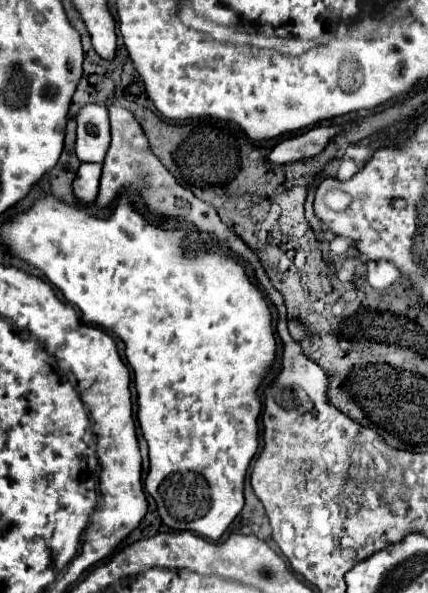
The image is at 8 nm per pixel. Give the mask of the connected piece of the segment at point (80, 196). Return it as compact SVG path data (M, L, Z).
M82 163L78 169L78 175L74 179L74 197L82 205L92 205L98 195L98 181L100 181L100 169L102 165L96 163Z

